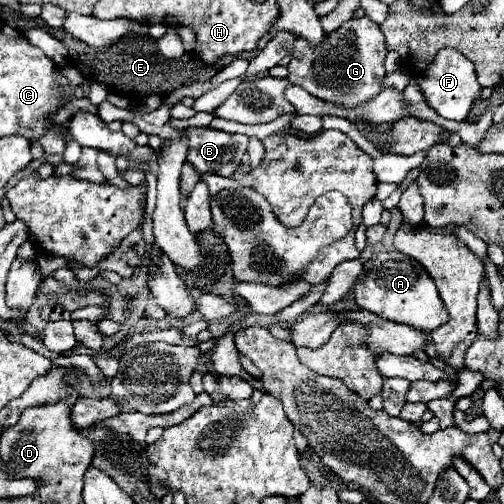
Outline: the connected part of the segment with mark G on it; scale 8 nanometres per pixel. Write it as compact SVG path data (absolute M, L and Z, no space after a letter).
M369 17L349 19L323 41L323 45L311 47L307 39L295 37L291 61L287 65L287 79L291 83L303 87L307 93L319 99L339 103L341 107L359 107L359 103L367 103L367 99L373 99L383 91L383 81L387 77L383 67L387 47L377 23L373 23Z

